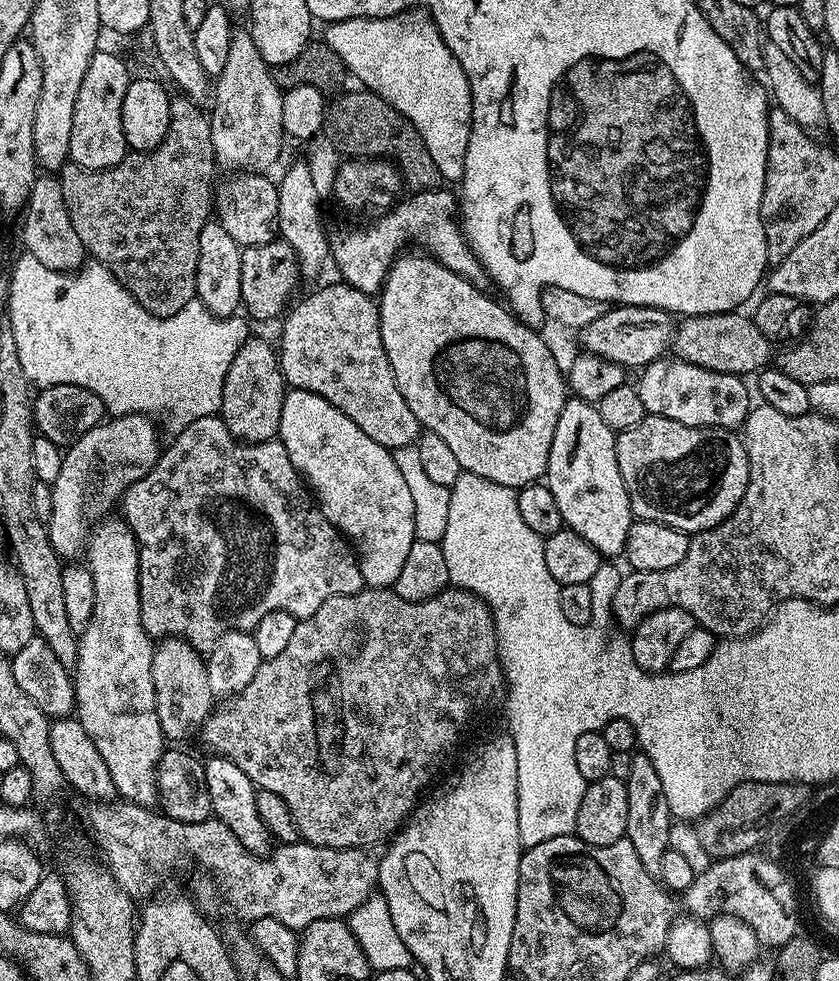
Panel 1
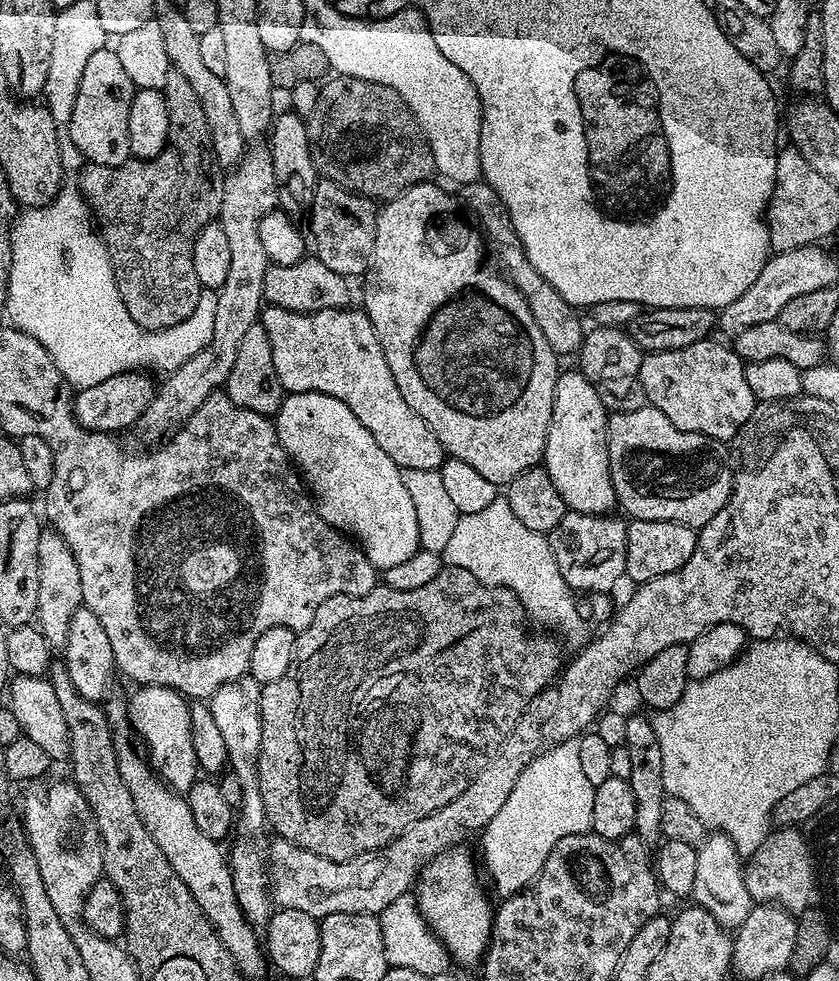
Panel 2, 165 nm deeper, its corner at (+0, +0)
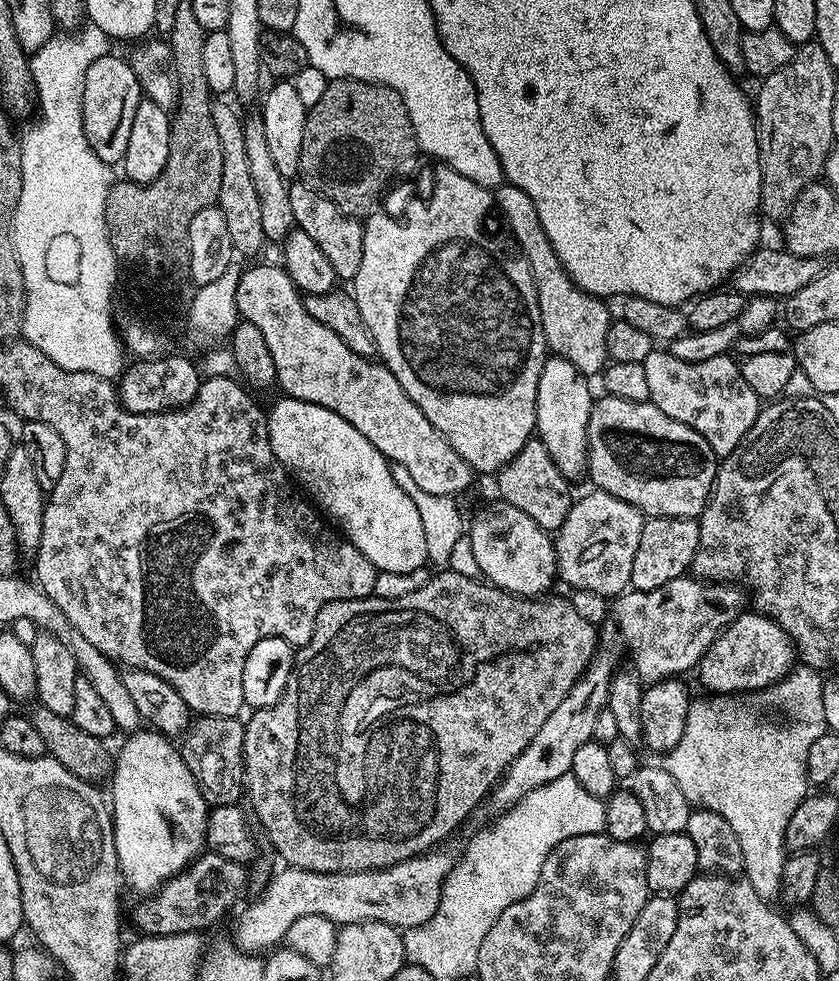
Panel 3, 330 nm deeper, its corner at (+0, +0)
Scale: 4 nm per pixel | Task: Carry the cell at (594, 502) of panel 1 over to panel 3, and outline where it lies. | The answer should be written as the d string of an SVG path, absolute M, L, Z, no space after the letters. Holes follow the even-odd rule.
M552 354L542 366L542 378L538 378L538 402L536 403L535 435L550 450L554 466L570 482L582 477L588 471L588 427L594 403L589 377L582 373L566 358Z

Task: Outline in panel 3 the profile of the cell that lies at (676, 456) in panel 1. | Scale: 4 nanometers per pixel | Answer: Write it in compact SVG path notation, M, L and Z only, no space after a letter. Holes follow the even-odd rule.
M604 394L593 403L588 427L587 475L597 489L630 502L645 517L699 518L716 481L718 457L690 426L666 418L648 400L630 402Z

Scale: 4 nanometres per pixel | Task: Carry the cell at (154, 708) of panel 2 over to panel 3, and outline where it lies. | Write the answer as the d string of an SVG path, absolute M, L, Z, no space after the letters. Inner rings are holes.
M137 730L114 756L114 771L110 776L110 811L112 814L112 837L118 854L118 866L125 885L139 894L151 894L172 876L184 871L205 847L204 831L208 825L210 806L200 793L194 774L182 762L180 749L163 732Z

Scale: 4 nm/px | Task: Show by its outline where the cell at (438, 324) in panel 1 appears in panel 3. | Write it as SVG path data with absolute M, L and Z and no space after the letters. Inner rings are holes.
M437 163L435 167L428 193L421 200L414 201L405 210L401 220L396 216L387 216L387 211L381 210L373 212L363 221L364 253L362 263L358 265L358 274L350 281L350 294L358 302L362 322L366 322L374 338L379 359L394 374L394 378L398 378L402 390L406 390L414 406L418 406L418 410L422 410L422 414L426 414L426 418L430 418L430 422L440 431L442 438L446 438L446 442L450 442L450 446L462 454L473 473L495 474L510 462L510 458L514 458L514 454L518 454L518 450L522 450L522 446L526 446L528 440L533 439L536 431L538 378L542 378L542 366L550 353L544 341L536 283L530 266L514 237L502 227L501 221L488 220L494 213L493 193L478 186L478 182L470 182L470 178L462 178L458 170L447 168L445 164Z

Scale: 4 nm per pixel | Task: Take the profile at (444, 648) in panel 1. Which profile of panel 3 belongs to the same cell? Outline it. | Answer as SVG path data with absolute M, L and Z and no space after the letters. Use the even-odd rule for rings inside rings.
M440 570L428 579L424 588L414 590L414 594L406 594L402 598L387 600L371 595L362 600L335 600L322 606L310 642L299 645L298 651L295 653L290 682L286 682L286 690L282 694L282 698L278 698L278 702L274 702L274 706L255 709L251 713L252 717L247 717L244 726L246 796L247 799L252 799L252 808L256 811L256 816L260 819L260 824L264 827L264 832L268 835L273 850L284 859L283 863L287 867L301 868L307 872L373 872L375 868L389 868L406 858L421 856L423 852L437 847L483 800L485 803L486 797L491 793L496 781L512 765L514 758L518 758L518 754L522 754L522 750L526 750L530 738L534 738L534 734L538 734L538 730L542 730L542 722L546 722L546 718L550 718L550 714L554 714L554 710L558 710L558 702L562 702L562 698L566 698L566 694L570 694L570 690L580 681L598 647L597 625L586 622L586 618L582 618L582 614L578 614L578 610L574 610L571 599L564 597L563 600L560 596L552 595L548 594L543 598L513 596L511 592L503 592L501 588L495 588L483 579L466 578L451 570Z

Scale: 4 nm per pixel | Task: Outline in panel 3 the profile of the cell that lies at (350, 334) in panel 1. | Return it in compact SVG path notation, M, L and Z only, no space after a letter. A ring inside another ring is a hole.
M256 264L253 268L243 269L236 291L236 311L241 321L253 323L262 330L267 349L274 358L275 383L280 386L284 396L326 406L326 410L334 410L334 414L346 418L346 422L350 422L350 426L354 426L354 430L358 430L358 434L370 441L389 462L406 466L414 482L418 482L418 486L422 486L422 490L430 494L456 498L459 497L459 492L464 492L471 486L474 479L472 467L464 461L462 454L458 454L458 450L454 450L454 446L450 446L450 442L446 442L446 438L442 438L430 418L426 418L426 414L422 414L422 410L414 406L406 390L402 390L398 378L394 378L394 374L382 362L362 354L354 354L354 350L350 350L350 346L346 346L346 342L342 342L342 338L338 338L338 334L334 334L330 326L318 322L318 318L310 318L310 314L304 309L300 289L294 286L283 267Z

